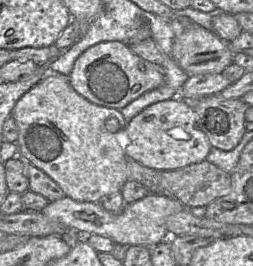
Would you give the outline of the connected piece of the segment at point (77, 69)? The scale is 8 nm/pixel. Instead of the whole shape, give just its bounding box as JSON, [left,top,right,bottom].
[68,41,165,110]

